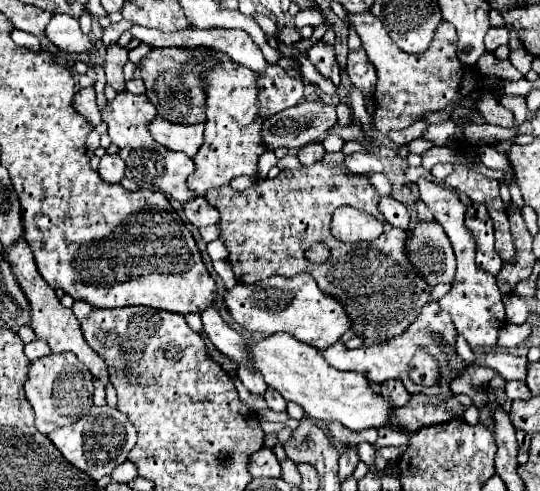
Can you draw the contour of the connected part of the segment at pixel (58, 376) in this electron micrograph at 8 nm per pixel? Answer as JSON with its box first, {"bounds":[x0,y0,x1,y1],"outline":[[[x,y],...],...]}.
{"bounds":[24,352,92,434],"outline":[[[60,352],[60,354],[48,354],[40,360],[34,360],[28,368],[28,380],[24,384],[26,398],[32,404],[36,412],[36,428],[42,434],[50,434],[52,430],[60,426],[68,426],[74,420],[88,414],[92,406],[92,374],[84,364],[72,356],[72,352]]]}

